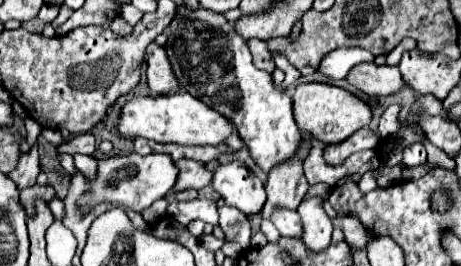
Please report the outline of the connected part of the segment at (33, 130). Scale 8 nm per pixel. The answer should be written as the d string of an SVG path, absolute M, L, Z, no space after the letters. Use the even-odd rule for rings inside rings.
M30 117L25 119L24 123L27 132L26 141L32 146L36 143L38 136L41 134L42 127Z

